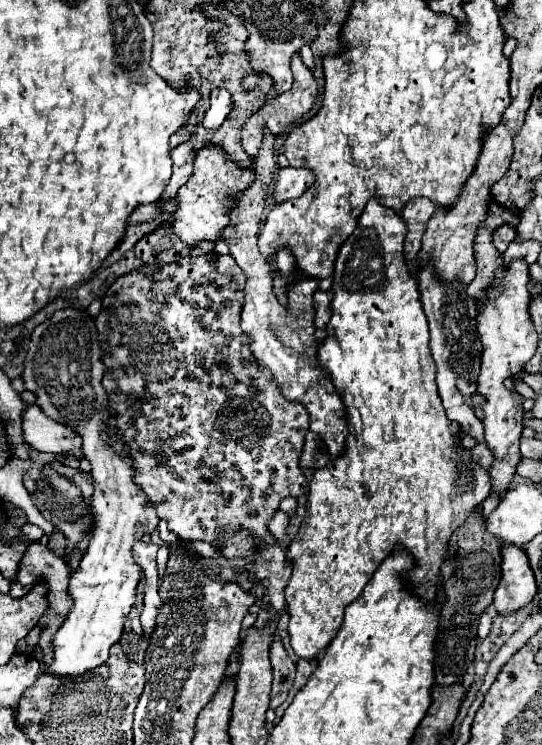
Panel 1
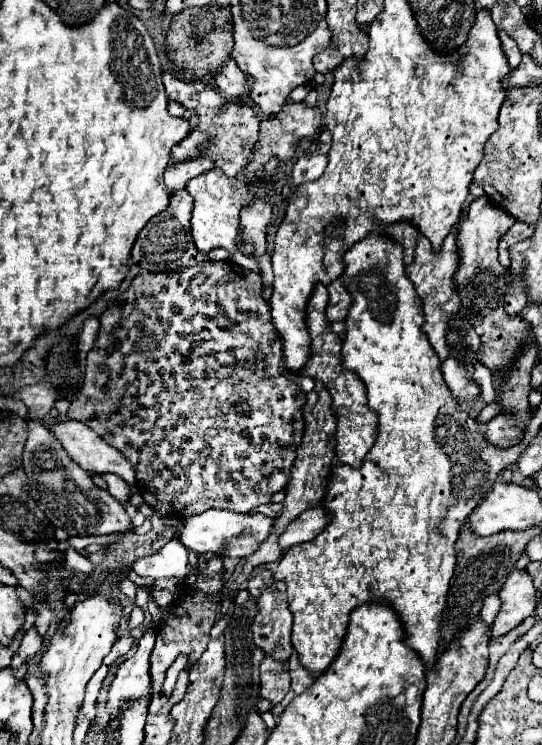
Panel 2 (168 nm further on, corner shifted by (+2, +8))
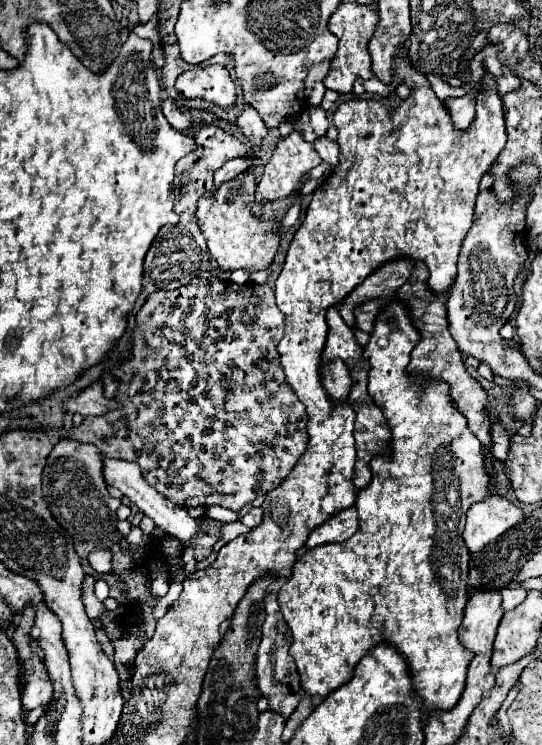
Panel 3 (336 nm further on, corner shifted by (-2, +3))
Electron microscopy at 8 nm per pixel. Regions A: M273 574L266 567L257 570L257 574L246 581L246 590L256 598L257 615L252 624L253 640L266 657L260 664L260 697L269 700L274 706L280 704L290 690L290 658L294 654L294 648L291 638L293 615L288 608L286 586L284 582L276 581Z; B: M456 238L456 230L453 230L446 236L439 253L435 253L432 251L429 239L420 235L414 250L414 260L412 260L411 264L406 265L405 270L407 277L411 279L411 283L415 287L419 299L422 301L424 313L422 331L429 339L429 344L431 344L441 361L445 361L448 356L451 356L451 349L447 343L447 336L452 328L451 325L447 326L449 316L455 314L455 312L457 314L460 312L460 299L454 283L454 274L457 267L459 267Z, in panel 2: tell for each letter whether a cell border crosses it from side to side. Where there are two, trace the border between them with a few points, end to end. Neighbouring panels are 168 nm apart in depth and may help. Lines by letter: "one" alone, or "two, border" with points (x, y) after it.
A: two, border (266, 657), (280, 662), (289, 671)
B: one

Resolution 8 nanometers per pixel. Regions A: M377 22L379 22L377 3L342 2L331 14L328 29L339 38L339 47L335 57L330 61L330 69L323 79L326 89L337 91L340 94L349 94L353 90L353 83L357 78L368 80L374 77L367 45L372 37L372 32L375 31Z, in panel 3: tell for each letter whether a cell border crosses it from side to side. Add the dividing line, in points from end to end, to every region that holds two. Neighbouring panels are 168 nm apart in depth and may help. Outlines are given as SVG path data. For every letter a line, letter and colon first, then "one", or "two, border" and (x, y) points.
A: one

